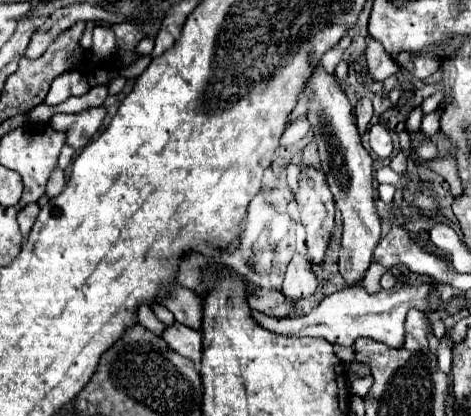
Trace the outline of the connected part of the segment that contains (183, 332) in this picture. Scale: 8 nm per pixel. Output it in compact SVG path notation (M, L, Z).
M175 323L173 327L165 329L163 339L179 355L183 355L183 357L187 357L191 361L201 361L201 353L203 353L203 343L201 341L203 341L203 337L201 337L199 331Z

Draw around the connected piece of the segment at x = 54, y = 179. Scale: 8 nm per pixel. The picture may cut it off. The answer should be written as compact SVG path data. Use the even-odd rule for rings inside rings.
M55 167L53 173L51 173L51 179L49 179L49 183L47 183L47 195L49 195L49 197L55 197L55 195L59 195L59 193L63 191L63 187L65 187L63 169Z

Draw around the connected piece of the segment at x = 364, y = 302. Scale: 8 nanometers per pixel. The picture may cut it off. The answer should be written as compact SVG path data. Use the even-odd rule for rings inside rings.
M409 273L407 277L401 277L393 289L381 289L379 293L369 295L361 285L355 287L345 287L329 297L325 297L311 313L307 315L291 315L291 317L269 317L265 313L253 311L253 319L279 335L289 335L289 337L301 337L301 335L315 335L323 337L333 345L343 345L351 347L355 339L359 337L369 337L379 343L385 343L389 347L401 345L405 337L405 315L411 307L423 307L423 311L433 311L431 303L431 293L435 289L435 281L425 275Z

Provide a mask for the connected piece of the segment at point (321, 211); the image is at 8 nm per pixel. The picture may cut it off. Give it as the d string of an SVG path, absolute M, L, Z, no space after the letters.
M301 167L299 191L295 193L299 219L307 231L307 251L311 263L323 263L329 245L335 203L329 193L325 175L315 167Z

